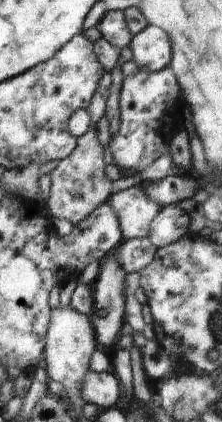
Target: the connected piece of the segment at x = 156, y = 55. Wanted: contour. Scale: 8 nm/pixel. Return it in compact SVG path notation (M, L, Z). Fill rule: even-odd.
M150 23L131 39L129 46L133 60L146 72L160 71L171 62L172 44L160 26Z

